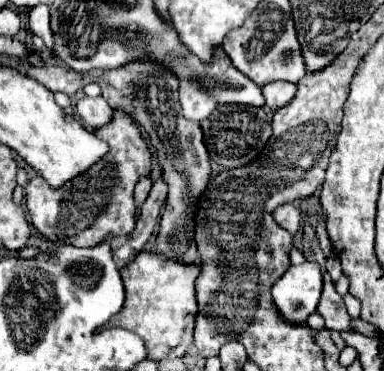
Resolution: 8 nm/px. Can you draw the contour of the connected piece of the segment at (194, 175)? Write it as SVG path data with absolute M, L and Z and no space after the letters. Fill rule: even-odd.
M149 60L129 62L113 70L89 70L89 72L75 72L71 68L43 62L39 66L31 66L27 70L27 76L35 78L51 92L65 92L67 96L73 96L79 88L83 88L89 82L97 82L103 90L103 98L111 104L111 108L131 116L149 134L149 144L157 154L163 180L169 186L165 210L161 214L161 228L157 234L157 250L173 260L195 264L199 258L195 244L195 214L197 214L197 202L209 186L211 166L199 124L187 120L181 114L177 96L179 88L177 76L169 72L165 66Z

